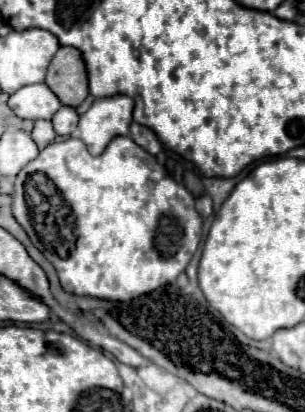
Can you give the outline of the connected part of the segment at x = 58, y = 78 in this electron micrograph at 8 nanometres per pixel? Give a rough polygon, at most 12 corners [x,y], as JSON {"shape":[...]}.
{"shape":[[60,47],[46,85],[62,105],[78,107],[88,95],[82,55]]}

